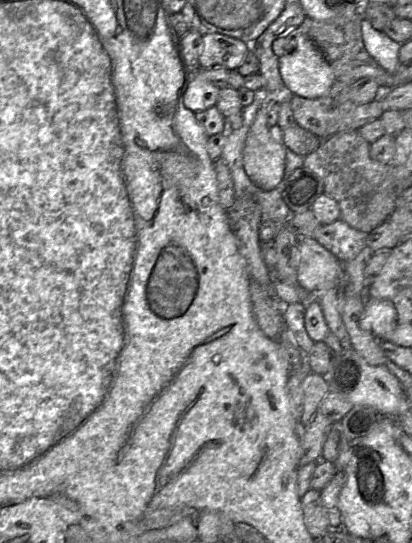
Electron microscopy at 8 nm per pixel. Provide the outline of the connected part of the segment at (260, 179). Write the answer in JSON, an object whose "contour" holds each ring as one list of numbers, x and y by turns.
{"contour":[[283,87,279,91,267,92,263,104,257,111,254,122,252,123,242,151,244,169,251,181,263,191,274,190,281,182,284,175,285,156,287,148,278,138,277,134,268,128,266,115,268,110,275,104,279,104,289,99,290,92]]}

